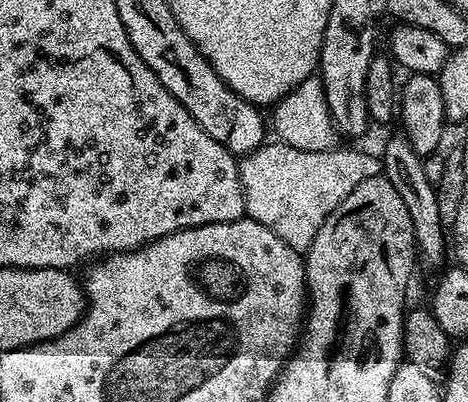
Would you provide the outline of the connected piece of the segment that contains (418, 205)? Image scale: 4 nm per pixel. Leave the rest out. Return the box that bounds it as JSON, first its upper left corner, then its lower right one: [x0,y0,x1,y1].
[380,133,448,268]

